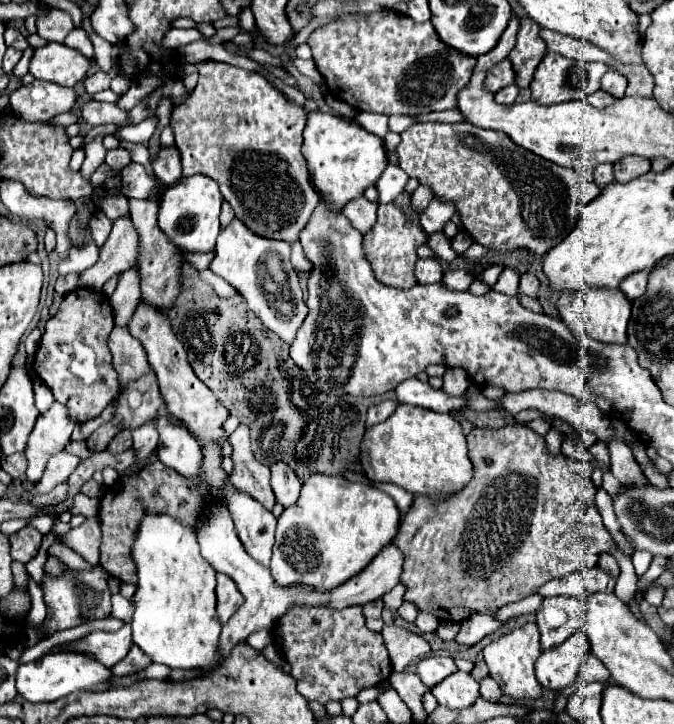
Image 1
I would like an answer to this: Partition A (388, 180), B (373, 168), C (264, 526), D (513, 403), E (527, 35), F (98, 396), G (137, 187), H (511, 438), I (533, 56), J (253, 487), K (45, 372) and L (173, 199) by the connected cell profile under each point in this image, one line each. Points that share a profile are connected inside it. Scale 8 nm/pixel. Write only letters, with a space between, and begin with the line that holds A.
A
B
C
D
E I
F K
G
H
J
L

